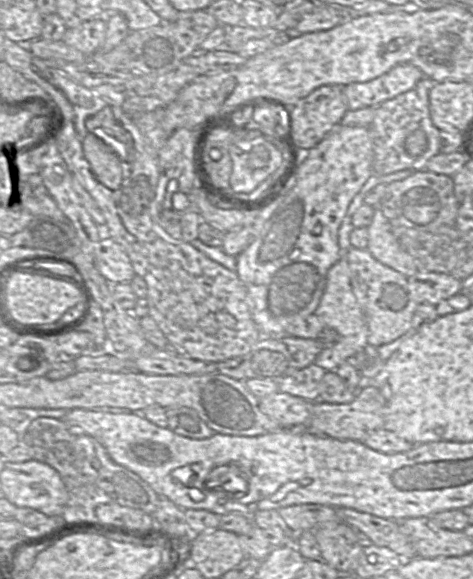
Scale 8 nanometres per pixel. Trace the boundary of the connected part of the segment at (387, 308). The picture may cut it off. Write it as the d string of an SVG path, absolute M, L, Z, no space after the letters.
M351 246L345 252L353 293L366 318L368 343L378 347L391 343L412 328L417 301L411 294L407 277L376 260L367 249Z

